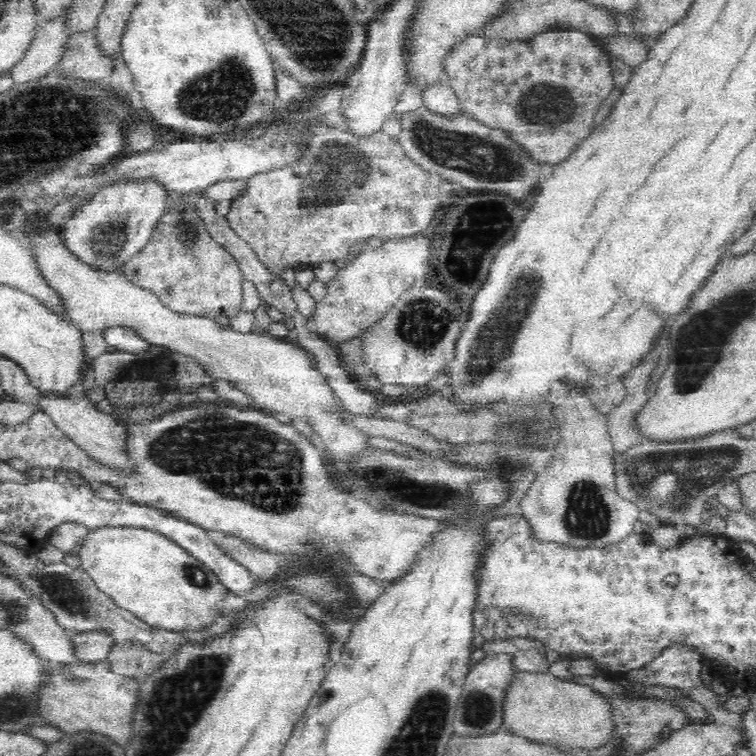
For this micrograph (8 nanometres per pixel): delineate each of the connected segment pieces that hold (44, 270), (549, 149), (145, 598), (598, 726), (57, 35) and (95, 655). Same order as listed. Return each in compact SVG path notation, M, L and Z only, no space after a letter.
M32 217L32 225L24 232L27 237L23 241L26 250L30 251L35 267L42 276L47 287L59 297L64 307L66 316L73 325L76 325L83 333L102 332L111 327L132 328L138 336L150 344L164 346L174 353L180 353L196 359L201 365L209 369L210 375L215 378L224 378L254 398L252 406L268 414L283 413L288 417L305 417L313 432L321 437L321 440L329 445L330 456L333 460L344 460L354 456L354 452L360 452L362 448L368 448L368 436L356 429L342 423L342 419L336 415L336 410L341 402L334 397L332 387L326 382L326 377L316 367L312 367L313 357L307 350L298 345L280 341L276 337L262 333L240 333L229 328L222 328L214 319L202 317L202 315L183 315L174 312L164 305L158 296L150 290L131 284L126 276L117 271L96 269L88 262L80 260L66 246L61 230L54 224L49 224L43 218Z
M551 29L530 39L508 40L485 33L466 33L454 40L442 70L458 106L487 127L506 131L534 162L558 166L592 132L600 104L615 87L610 60L596 38L574 29Z
M107 525L90 529L78 550L80 568L122 608L150 626L198 630L212 622L214 606L231 595L203 562L167 536L148 528Z
M549 672L511 674L502 698L501 728L544 745L563 745L590 751L617 740L610 705L588 685L564 681Z
M64 14L52 20L40 22L34 30L34 38L26 54L16 67L10 70L14 84L24 84L46 76L56 68L64 54L64 44L71 35L62 27Z
M98 630L80 633L68 639L74 649L74 658L80 663L104 661L113 644L112 637L108 633Z

